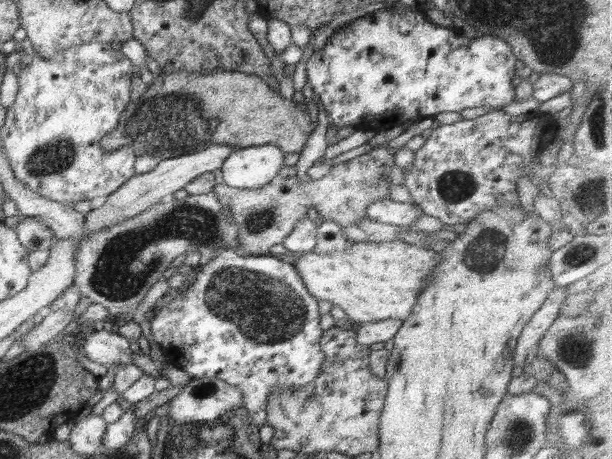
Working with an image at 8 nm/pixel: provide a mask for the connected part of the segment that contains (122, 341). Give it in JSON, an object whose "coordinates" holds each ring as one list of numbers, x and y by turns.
{"coordinates":[[94,328,83,340,85,354,92,362,109,366,122,367,133,362,134,353,130,342,124,336,108,330]]}

